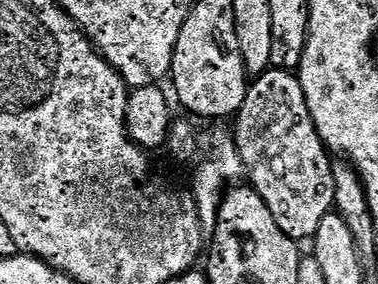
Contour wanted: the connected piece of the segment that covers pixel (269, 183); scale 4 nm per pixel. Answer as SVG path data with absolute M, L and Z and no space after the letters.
M273 68L257 75L249 83L246 99L237 112L232 131L246 169L245 177L264 204L268 204L268 212L272 212L280 232L295 240L313 239L320 228L320 220L334 210L334 172L331 155L318 135L316 124L308 112L306 93L297 77L291 71Z

